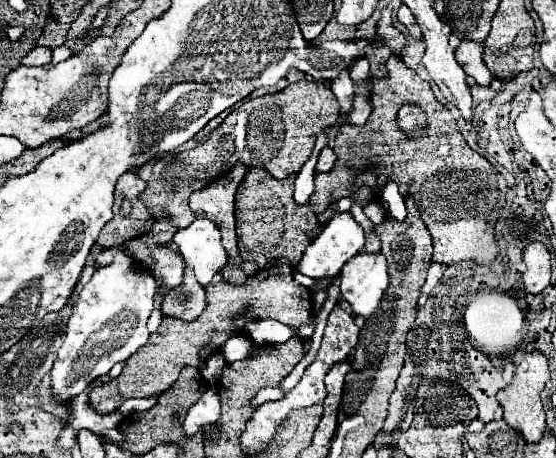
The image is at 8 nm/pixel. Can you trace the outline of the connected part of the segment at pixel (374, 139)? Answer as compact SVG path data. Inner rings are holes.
M392 56L392 58L388 58L388 62L384 66L388 70L388 76L384 80L382 78L374 80L374 96L372 96L374 110L368 118L368 122L364 126L342 126L338 130L336 144L334 144L334 152L338 156L338 162L330 172L316 174L316 190L310 196L312 210L316 214L322 214L328 208L330 200L352 196L362 186L368 186L372 190L374 198L380 200L380 190L386 186L386 182L392 180L398 184L404 198L406 196L414 198L418 212L432 234L432 244L434 244L432 260L434 262L456 264L462 260L474 260L476 264L488 266L498 254L498 244L494 240L494 224L504 208L504 198L506 198L504 176L482 154L474 152L466 144L466 140L462 138L450 110L436 100L436 96L432 94L432 88L426 80L422 80L416 72L412 72L400 58ZM406 102L418 104L420 108L424 108L424 112L428 116L430 130L426 130L426 136L422 136L422 140L420 138L406 140L406 137L396 126L396 112Z

